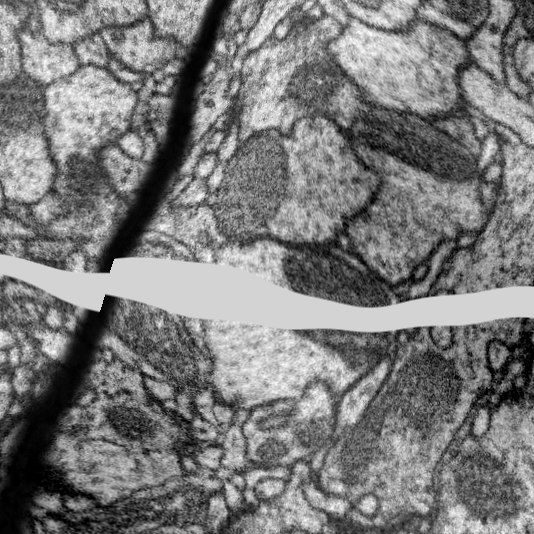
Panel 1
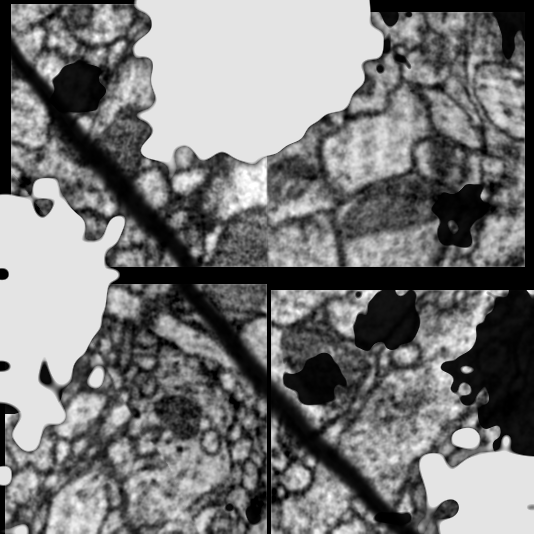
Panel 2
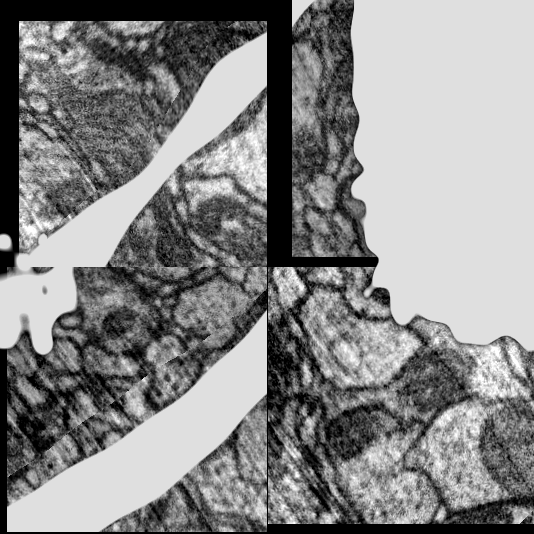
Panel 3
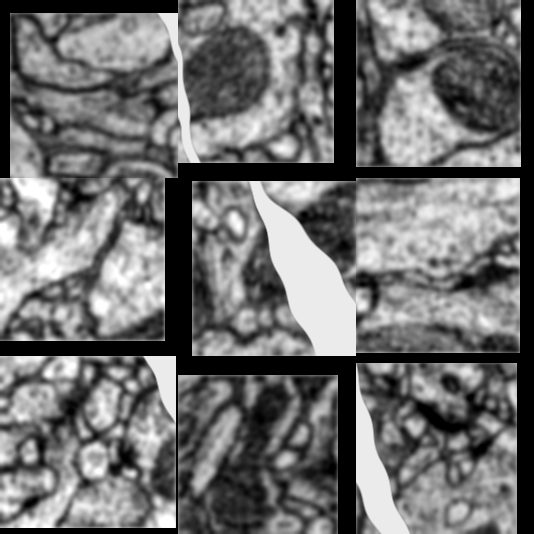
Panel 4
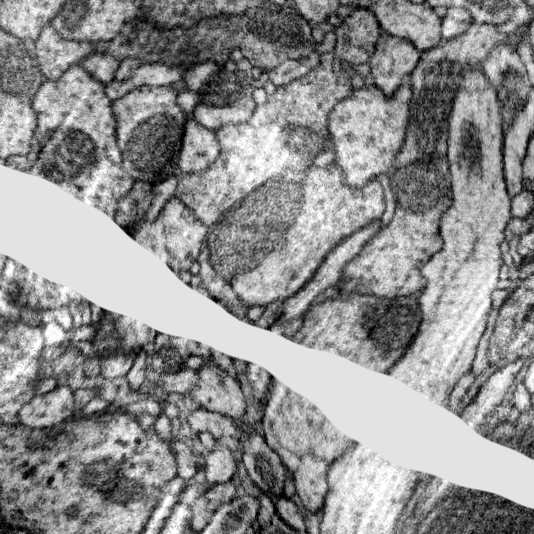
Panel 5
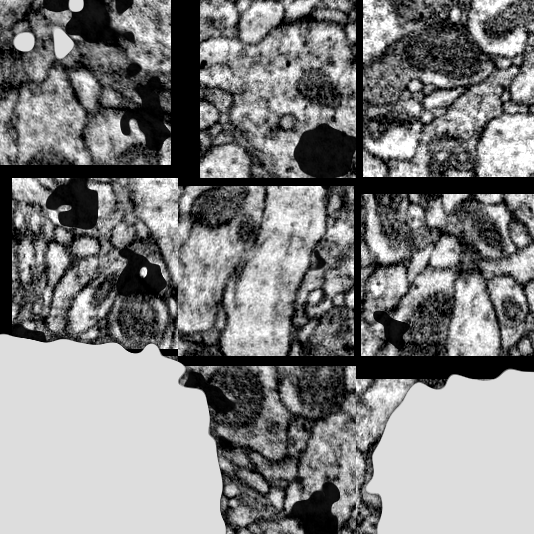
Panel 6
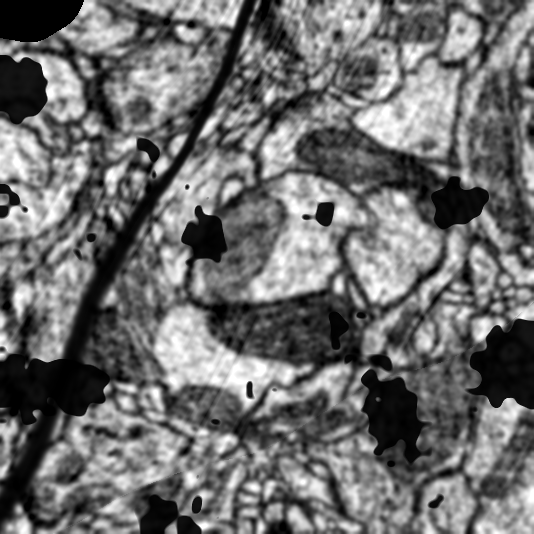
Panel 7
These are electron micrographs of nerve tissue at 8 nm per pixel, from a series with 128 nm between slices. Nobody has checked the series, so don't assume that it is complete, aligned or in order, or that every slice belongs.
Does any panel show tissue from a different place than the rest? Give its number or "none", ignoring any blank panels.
4

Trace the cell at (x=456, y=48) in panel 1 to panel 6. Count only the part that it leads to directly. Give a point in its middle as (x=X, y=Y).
(x=513, y=148)

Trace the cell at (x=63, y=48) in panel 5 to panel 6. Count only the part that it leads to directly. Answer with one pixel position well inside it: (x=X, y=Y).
(x=37, y=55)

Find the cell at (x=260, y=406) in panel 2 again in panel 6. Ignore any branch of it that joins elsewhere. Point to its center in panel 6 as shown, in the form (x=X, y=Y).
(x=136, y=321)

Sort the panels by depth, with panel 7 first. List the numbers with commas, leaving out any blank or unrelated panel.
7, 3, 1, 2, 5, 6

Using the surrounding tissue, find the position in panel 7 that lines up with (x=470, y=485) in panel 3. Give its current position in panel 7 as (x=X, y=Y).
(x=288, y=263)

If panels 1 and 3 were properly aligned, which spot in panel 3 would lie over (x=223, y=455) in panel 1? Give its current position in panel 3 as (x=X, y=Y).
(x=318, y=228)

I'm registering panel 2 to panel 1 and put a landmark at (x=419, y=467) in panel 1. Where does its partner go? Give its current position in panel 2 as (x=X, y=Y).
(x=394, y=489)

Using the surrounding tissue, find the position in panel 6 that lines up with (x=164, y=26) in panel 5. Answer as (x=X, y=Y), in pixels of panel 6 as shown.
(x=142, y=51)

